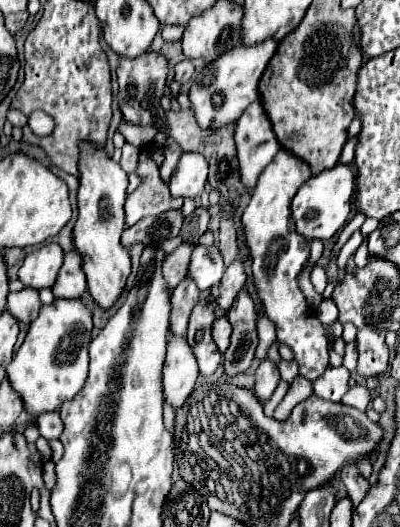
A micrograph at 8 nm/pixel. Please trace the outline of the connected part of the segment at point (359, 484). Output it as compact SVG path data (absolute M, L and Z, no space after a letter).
M346 465L346 467L342 469L342 481L344 481L346 489L348 489L348 497L352 499L354 507L356 507L356 505L364 499L366 491L370 489L368 479L362 477L354 465Z

